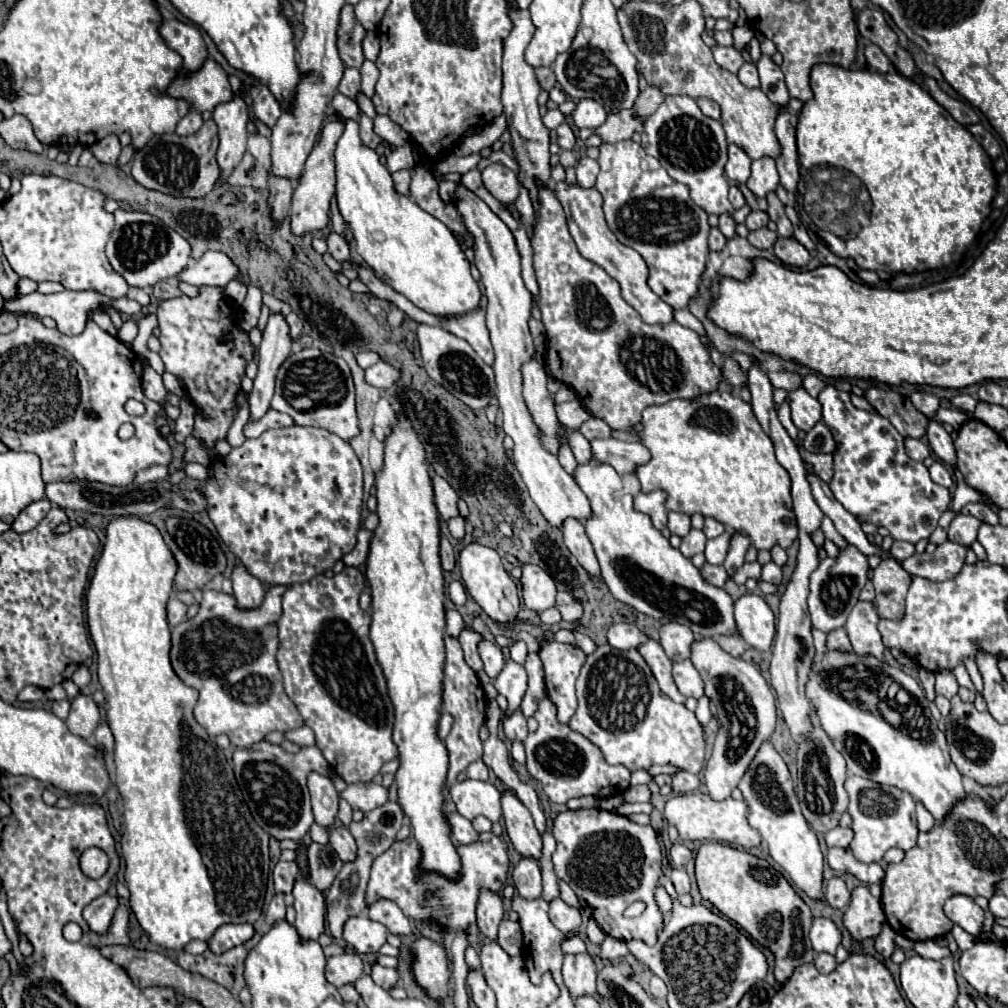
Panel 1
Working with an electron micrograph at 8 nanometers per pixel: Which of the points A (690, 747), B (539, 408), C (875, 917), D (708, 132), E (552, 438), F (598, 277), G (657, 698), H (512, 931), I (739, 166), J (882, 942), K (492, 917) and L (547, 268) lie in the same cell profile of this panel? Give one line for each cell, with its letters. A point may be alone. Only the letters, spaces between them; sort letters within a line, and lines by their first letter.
A G
B E
C
D
F L
H
I
J
K

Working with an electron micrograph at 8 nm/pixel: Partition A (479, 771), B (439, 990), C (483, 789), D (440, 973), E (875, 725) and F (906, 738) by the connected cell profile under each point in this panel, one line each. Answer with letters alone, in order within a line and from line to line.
A
B D
C
E F

